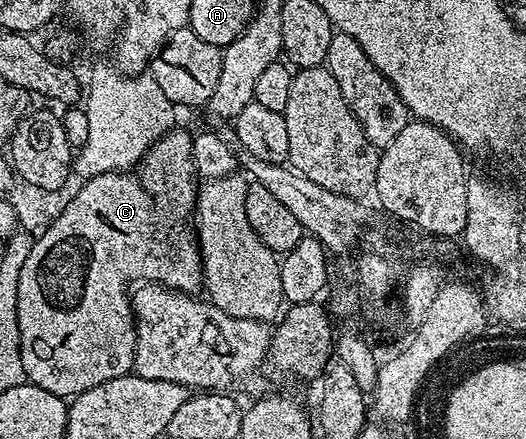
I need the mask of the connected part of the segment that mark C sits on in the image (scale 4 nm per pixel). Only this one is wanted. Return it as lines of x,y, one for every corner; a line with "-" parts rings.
173,130
167,132
161,140
149,147
148,153
138,165
138,171
104,172
100,176
85,179
84,185
71,197
67,197
62,214
54,218
54,222
44,233
35,237
30,254
26,257
18,274
18,298
16,313
18,314
18,334
20,335
20,353
27,383
38,386
42,390
50,390
50,394
74,398
86,390
94,390
94,386
102,386
102,382
110,382
112,378
122,378
133,371
136,362
136,319
132,317
130,285
133,282
151,282
163,284
165,288
175,288
177,292
189,294
199,293
204,284
204,262
201,245
198,243
198,232
188,219
193,219
194,209
198,204
198,188
192,185
194,167
192,163
193,133

